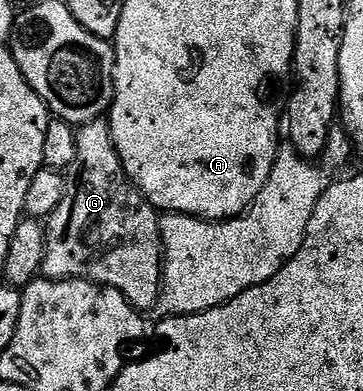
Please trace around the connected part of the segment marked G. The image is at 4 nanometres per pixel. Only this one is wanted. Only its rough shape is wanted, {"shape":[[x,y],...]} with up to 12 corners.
{"shape":[[107,119],[79,125],[44,224],[49,280],[155,309],[160,216]]}

